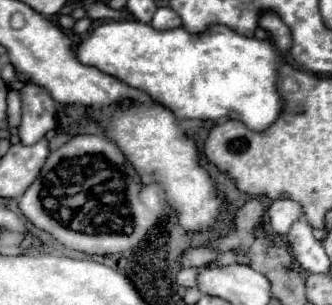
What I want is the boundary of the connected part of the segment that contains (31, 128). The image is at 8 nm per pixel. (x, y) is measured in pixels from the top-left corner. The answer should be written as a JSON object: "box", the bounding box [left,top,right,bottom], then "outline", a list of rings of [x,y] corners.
{"box":[20,83,56,145],"outline":[[[30,83],[20,91],[22,97],[22,123],[20,123],[20,141],[24,145],[32,145],[40,141],[46,131],[54,129],[56,103],[48,91]]]}

